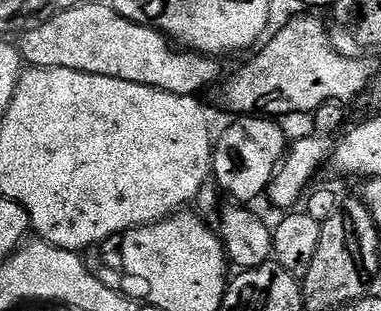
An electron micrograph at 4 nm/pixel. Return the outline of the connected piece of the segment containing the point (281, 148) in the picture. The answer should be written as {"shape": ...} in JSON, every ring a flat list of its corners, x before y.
{"shape":[[242,116,227,128,222,139,212,146,212,178,227,194,227,199,238,204,250,204,253,198,267,193,283,158,286,157,288,141,286,134,277,126,277,121,266,116]]}

